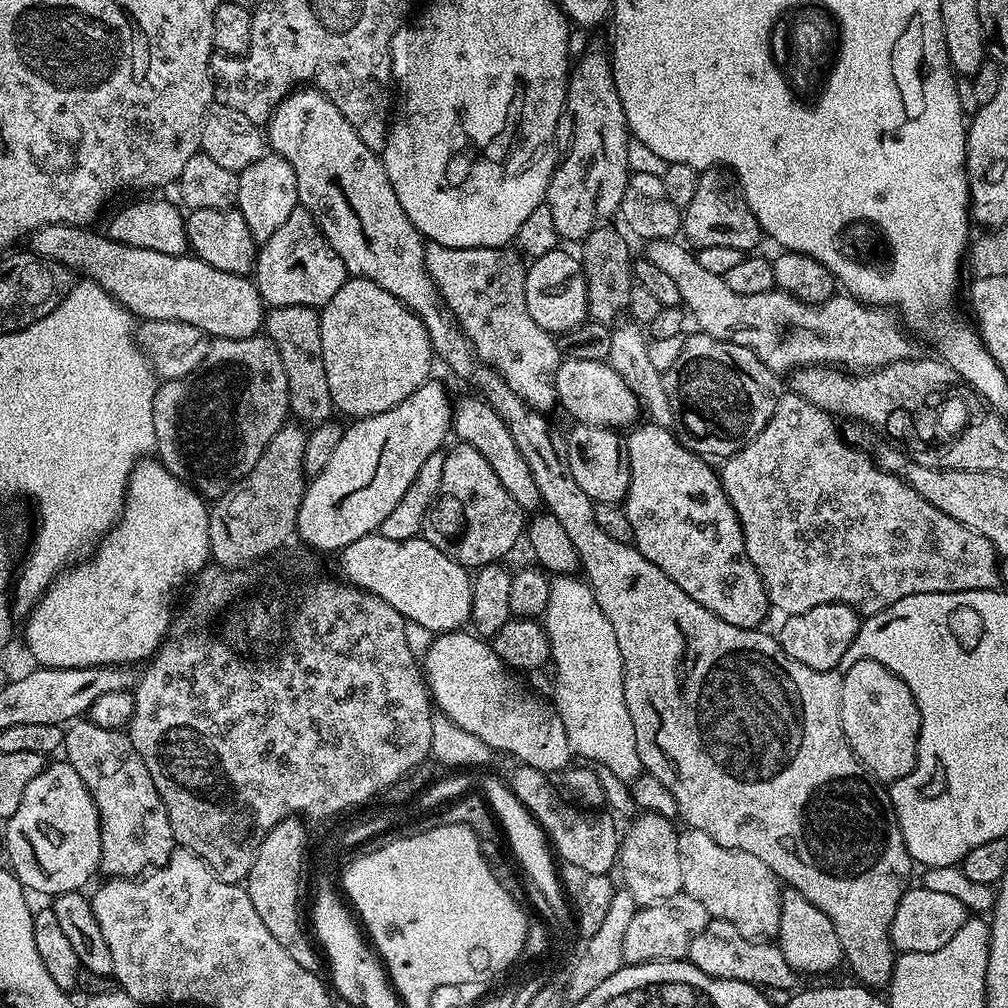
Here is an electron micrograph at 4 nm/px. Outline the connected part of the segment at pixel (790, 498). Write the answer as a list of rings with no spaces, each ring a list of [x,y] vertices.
[[[786,392],[774,408],[774,414],[757,438],[754,438],[735,452],[733,456],[727,457],[723,461],[724,468],[719,469],[720,481],[738,514],[738,522],[742,526],[742,534],[746,542],[746,554],[750,554],[750,562],[758,570],[762,582],[766,586],[768,603],[773,609],[776,608],[788,616],[797,616],[814,606],[823,604],[845,604],[855,608],[861,614],[871,614],[881,612],[884,608],[890,607],[894,602],[898,602],[907,596],[914,594],[934,594],[935,592],[962,592],[966,590],[996,590],[1001,587],[1000,566],[998,553],[994,545],[982,534],[962,526],[954,518],[942,514],[930,502],[926,502],[921,495],[913,490],[904,480],[897,476],[890,475],[889,472],[882,471],[872,458],[863,449],[849,444],[844,440],[839,427],[834,426],[835,420],[829,413],[814,406],[800,395],[793,392]]]

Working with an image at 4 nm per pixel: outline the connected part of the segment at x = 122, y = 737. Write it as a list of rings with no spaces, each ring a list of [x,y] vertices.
[[[80,718],[67,725],[62,752],[68,755],[66,762],[78,770],[78,778],[82,778],[86,790],[90,790],[100,815],[100,872],[108,878],[139,878],[153,866],[167,864],[177,847],[170,830],[170,818],[166,818],[166,806],[162,806],[162,798],[158,790],[154,790],[154,778],[150,778],[150,770],[146,770],[146,762],[142,762],[138,750],[134,750],[127,731],[106,730],[90,719]]]

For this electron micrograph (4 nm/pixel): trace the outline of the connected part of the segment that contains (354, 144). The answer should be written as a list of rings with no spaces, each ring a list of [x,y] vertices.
[[[300,86],[289,92],[281,104],[273,110],[272,118],[266,125],[266,144],[275,155],[286,158],[286,162],[290,162],[290,166],[294,166],[294,178],[298,178],[299,207],[305,208],[314,218],[314,222],[320,228],[326,242],[334,250],[334,254],[338,254],[338,258],[342,258],[349,277],[361,276],[367,280],[373,280],[378,286],[382,286],[382,290],[394,294],[394,298],[401,300],[426,326],[426,330],[430,334],[433,353],[439,359],[441,356],[458,375],[469,376],[476,383],[475,391],[506,422],[506,426],[510,430],[510,438],[514,438],[514,446],[518,446],[518,450],[522,450],[522,458],[526,458],[526,466],[530,466],[530,474],[534,478],[534,484],[538,486],[538,494],[543,507],[551,512],[554,518],[558,518],[558,522],[562,522],[570,542],[574,542],[574,546],[578,550],[580,568],[582,572],[585,572],[583,575],[586,577],[586,583],[592,589],[602,614],[606,614],[610,626],[614,626],[614,638],[618,638],[618,654],[622,654],[624,663],[626,706],[630,710],[630,718],[634,722],[634,742],[638,746],[641,769],[654,774],[654,778],[658,778],[658,782],[662,782],[662,786],[666,786],[670,790],[670,794],[674,794],[674,802],[678,802],[680,811],[679,819],[685,820],[683,823],[687,827],[702,830],[702,834],[710,834],[710,838],[714,838],[714,842],[718,842],[718,846],[746,850],[746,854],[754,854],[754,858],[762,858],[762,862],[766,862],[766,866],[770,866],[772,873],[791,891],[798,892],[802,894],[802,898],[814,902],[814,906],[818,906],[822,910],[822,914],[826,914],[826,918],[830,918],[830,922],[834,922],[834,934],[838,934],[843,959],[852,967],[853,974],[857,976],[853,977],[861,985],[873,990],[883,989],[892,981],[892,967],[896,964],[897,958],[888,928],[892,925],[894,910],[898,910],[898,902],[902,898],[902,894],[907,892],[910,887],[908,879],[912,876],[914,861],[912,855],[906,850],[906,842],[902,838],[902,826],[898,826],[898,818],[894,814],[889,789],[856,759],[855,753],[848,745],[846,734],[843,733],[842,719],[839,714],[840,691],[842,690],[841,673],[836,670],[830,672],[810,670],[810,666],[802,666],[802,662],[794,662],[794,658],[790,658],[790,654],[786,654],[786,650],[782,650],[779,639],[775,635],[767,636],[764,630],[730,626],[730,622],[718,618],[713,612],[706,610],[706,606],[694,602],[694,598],[690,598],[690,594],[683,592],[669,576],[662,574],[662,570],[658,570],[658,566],[654,566],[654,562],[650,562],[635,546],[614,542],[614,538],[610,538],[610,534],[602,531],[602,526],[598,526],[598,522],[594,518],[592,499],[586,494],[582,494],[578,482],[574,482],[574,474],[570,474],[568,446],[562,432],[552,428],[551,422],[548,421],[549,417],[545,413],[539,412],[536,408],[530,407],[525,400],[518,398],[518,394],[514,394],[514,390],[510,390],[510,386],[496,373],[496,369],[489,368],[487,364],[482,364],[476,359],[472,343],[465,338],[464,331],[458,327],[452,313],[445,308],[444,300],[441,298],[439,290],[436,289],[436,283],[428,277],[424,261],[425,241],[418,229],[410,222],[410,218],[406,218],[406,210],[402,210],[402,202],[398,202],[398,194],[394,194],[394,186],[390,186],[390,178],[384,169],[383,159],[377,153],[372,152],[370,146],[366,146],[366,142],[362,142],[362,138],[358,138],[354,126],[350,126],[350,122],[346,122],[342,110],[338,110],[338,106],[334,106],[334,102],[330,102],[328,96],[312,86]]]

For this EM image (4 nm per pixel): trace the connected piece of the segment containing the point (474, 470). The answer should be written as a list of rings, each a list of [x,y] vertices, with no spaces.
[[[457,443],[455,447],[447,449],[442,466],[442,486],[436,495],[436,503],[426,514],[422,535],[425,540],[438,546],[442,554],[454,558],[469,570],[475,570],[487,564],[503,561],[505,559],[503,556],[519,540],[521,543],[522,533],[526,528],[526,516],[518,506],[518,502],[514,502],[514,498],[506,494],[506,486],[498,482],[498,474],[490,470],[490,462],[486,462],[486,458],[482,458],[482,454],[474,450],[474,446]]]

